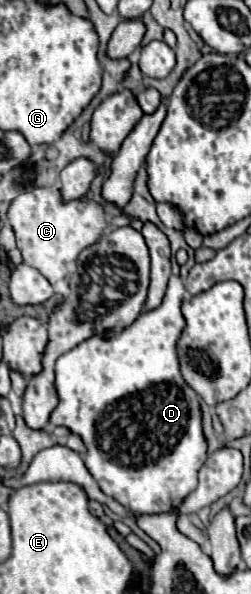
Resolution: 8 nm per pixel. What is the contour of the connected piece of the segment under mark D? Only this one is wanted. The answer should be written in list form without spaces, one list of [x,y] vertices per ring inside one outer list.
[[[170,276],[168,290],[158,308],[144,310],[136,322],[116,336],[106,338],[104,334],[94,334],[58,356],[54,366],[58,406],[50,418],[52,426],[64,426],[84,440],[88,448],[84,464],[100,490],[134,514],[158,514],[178,508],[198,484],[198,470],[206,462],[208,442],[202,430],[200,402],[178,370],[176,342],[186,328],[186,320],[180,312],[182,298],[184,284],[180,276]]]

